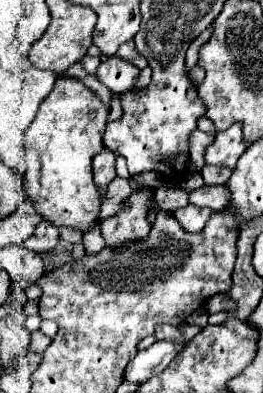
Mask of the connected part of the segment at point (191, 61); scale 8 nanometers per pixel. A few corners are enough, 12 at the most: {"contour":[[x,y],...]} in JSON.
{"contour":[[213,26],[203,30],[187,50],[187,68],[199,58],[199,48],[211,38]]}

